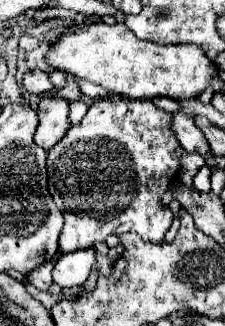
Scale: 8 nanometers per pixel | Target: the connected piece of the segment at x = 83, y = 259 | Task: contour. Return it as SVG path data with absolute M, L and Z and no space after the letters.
M95 248L63 254L53 266L53 282L59 284L61 288L83 286L89 274L95 270L95 264L97 264Z

